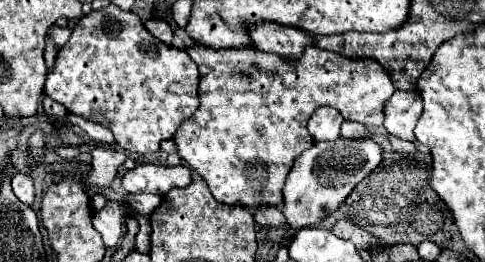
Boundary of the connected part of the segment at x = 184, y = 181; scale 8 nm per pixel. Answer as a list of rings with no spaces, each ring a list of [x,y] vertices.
[[[139,164],[127,170],[121,178],[127,192],[149,192],[165,196],[171,188],[183,188],[191,182],[191,170],[185,166],[155,166]]]

